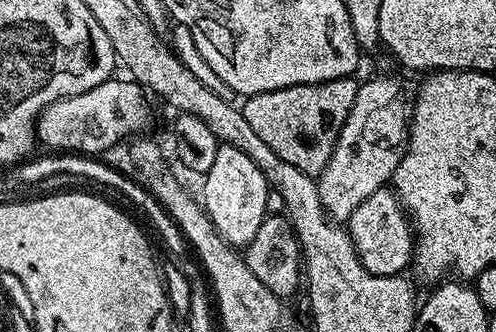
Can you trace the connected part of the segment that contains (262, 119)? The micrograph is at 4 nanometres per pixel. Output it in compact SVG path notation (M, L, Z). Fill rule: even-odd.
M350 77L326 83L304 83L251 95L244 100L241 112L255 134L278 157L295 165L295 169L303 169L303 173L317 177L335 149L335 141L347 121L347 113L351 113L351 105L355 105L359 86L355 80Z

